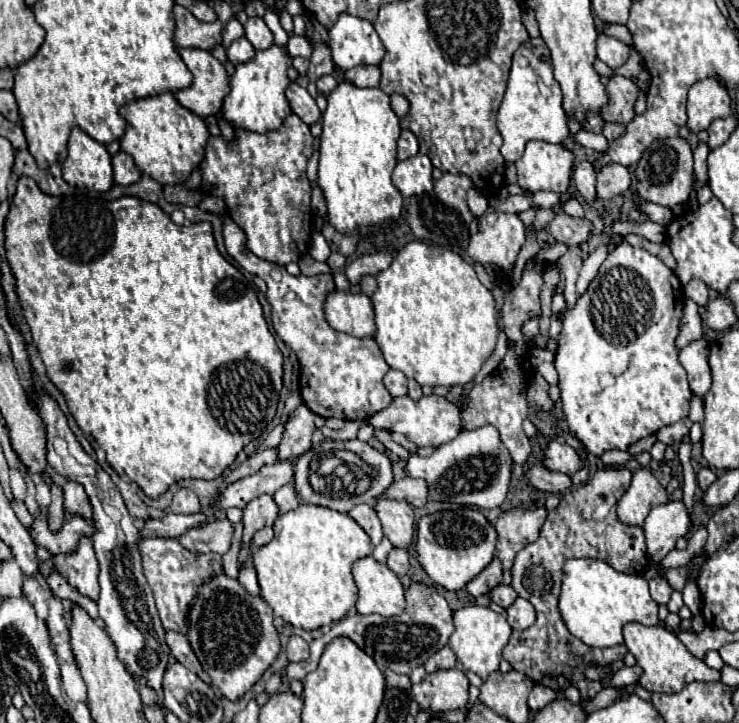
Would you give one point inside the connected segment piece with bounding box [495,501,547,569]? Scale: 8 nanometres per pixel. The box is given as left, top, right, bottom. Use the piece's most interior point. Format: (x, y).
(515, 528)

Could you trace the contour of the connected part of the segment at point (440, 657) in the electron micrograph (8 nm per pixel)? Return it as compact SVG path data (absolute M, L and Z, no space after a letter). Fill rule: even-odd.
M445 645L441 651L437 651L435 655L431 655L423 667L425 667L427 673L433 673L433 671L437 671L437 669L451 669L451 667L455 667L455 665L457 665L455 653L451 651L449 645Z

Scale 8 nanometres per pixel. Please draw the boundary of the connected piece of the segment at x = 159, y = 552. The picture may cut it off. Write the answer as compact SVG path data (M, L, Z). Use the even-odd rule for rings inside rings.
M145 537L139 543L139 551L143 555L143 571L145 577L153 589L157 611L161 617L161 623L165 629L187 633L187 611L191 605L191 599L195 597L195 591L201 587L205 579L209 579L215 571L221 571L221 555L207 553L207 555L195 555L179 545L175 539L163 539L163 537Z

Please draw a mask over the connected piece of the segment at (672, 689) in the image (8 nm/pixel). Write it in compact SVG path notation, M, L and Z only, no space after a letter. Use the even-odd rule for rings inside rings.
M627 623L623 627L623 637L629 653L635 657L637 665L643 667L643 675L639 683L653 693L679 693L691 681L719 681L719 671L709 669L705 661L695 659L687 647L677 639L675 633L661 625L645 627L641 623Z

